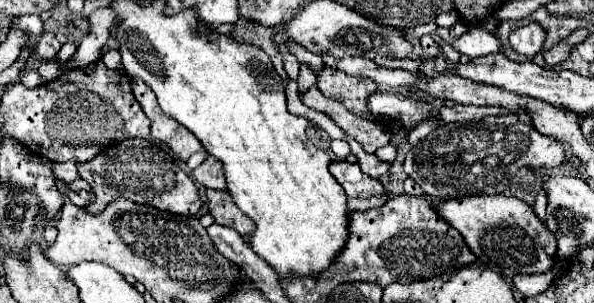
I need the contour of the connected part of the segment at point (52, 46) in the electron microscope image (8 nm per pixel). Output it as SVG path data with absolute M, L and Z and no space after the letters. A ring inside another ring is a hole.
M44 32L42 38L40 38L40 42L36 44L34 52L40 58L44 58L44 60L52 60L52 58L56 58L56 54L58 54L60 48L62 48L62 44L56 40L56 36L52 32Z

